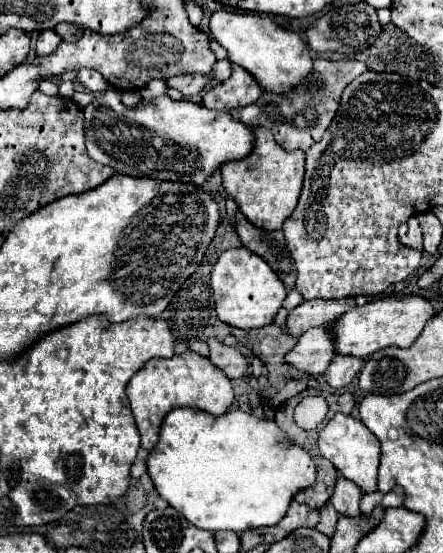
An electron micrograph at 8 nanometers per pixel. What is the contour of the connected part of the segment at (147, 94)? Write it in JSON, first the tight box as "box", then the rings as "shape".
{"box":[140,79,166,99],"shape":[[[154,79],[154,81],[150,81],[140,93],[142,93],[144,99],[162,97],[162,95],[166,95],[166,81],[162,81],[162,79]]]}

